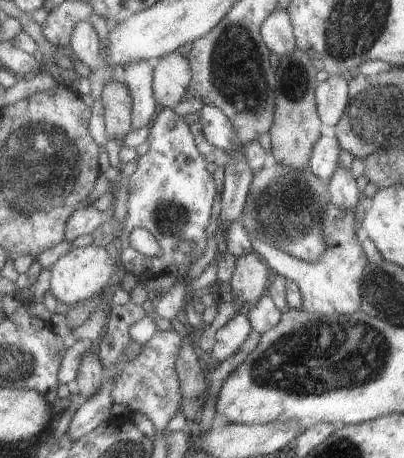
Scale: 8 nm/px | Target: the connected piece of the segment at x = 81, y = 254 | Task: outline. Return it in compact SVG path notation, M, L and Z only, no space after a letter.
M95 242L85 248L73 248L69 254L59 258L49 268L49 276L51 276L51 290L49 292L57 300L65 302L67 306L85 304L87 300L93 300L95 296L99 296L107 286L111 286L111 282L119 270L117 266L119 266L119 256L113 252L107 252L103 246L97 246Z

